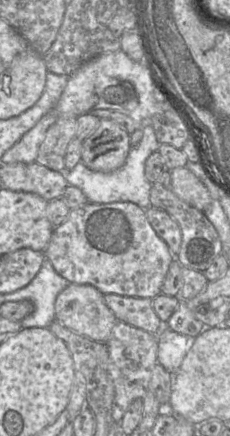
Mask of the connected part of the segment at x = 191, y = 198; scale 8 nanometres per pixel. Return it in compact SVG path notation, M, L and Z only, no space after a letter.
M186 167L171 170L173 192L190 206L204 212L212 202L211 194L201 180Z

